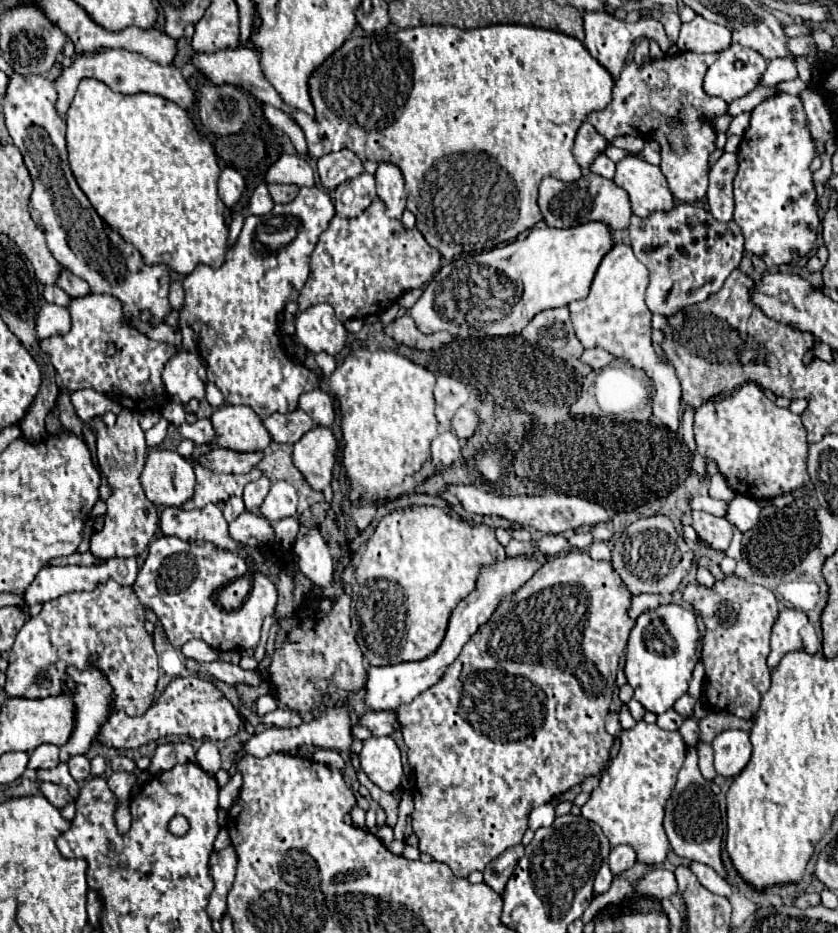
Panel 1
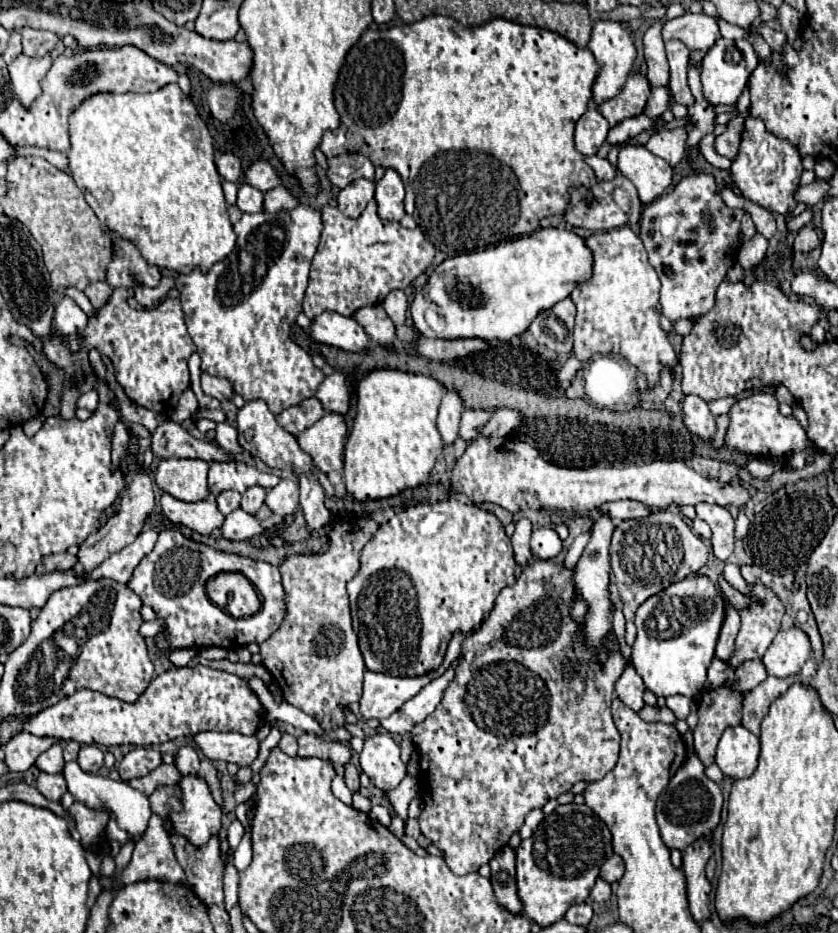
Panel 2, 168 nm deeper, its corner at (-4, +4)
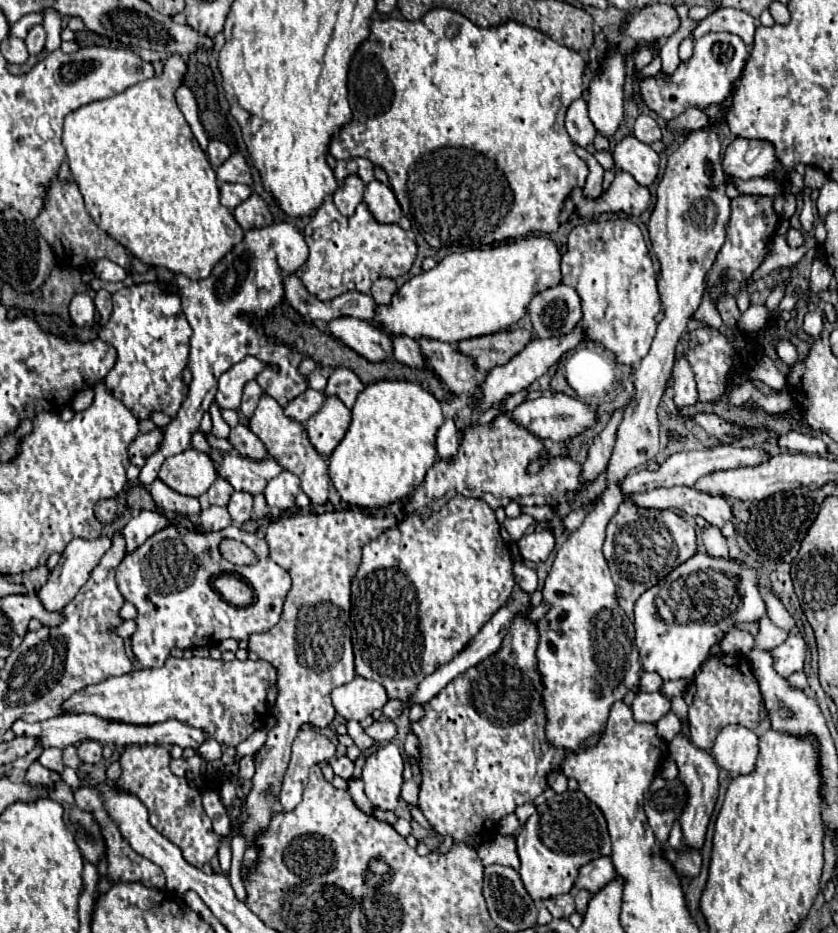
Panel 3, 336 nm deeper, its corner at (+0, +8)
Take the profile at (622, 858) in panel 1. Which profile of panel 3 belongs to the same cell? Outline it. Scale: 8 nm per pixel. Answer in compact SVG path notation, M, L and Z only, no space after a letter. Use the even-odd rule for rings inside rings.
M599 857L599 859L593 859L589 865L581 867L575 889L589 889L591 893L597 893L613 879L615 879L615 869L611 863L611 857Z

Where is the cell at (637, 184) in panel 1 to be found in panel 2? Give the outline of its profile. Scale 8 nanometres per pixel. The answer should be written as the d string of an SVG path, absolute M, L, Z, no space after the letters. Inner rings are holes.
M625 147L619 151L619 173L633 181L641 203L651 203L671 185L671 165L645 147Z

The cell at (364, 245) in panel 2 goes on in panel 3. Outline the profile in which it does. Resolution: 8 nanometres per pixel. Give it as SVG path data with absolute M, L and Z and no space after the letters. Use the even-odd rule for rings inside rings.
M325 199L305 227L305 241L309 245L309 259L297 275L319 301L331 301L349 291L367 295L377 279L397 279L409 273L417 257L415 233L401 229L397 223L385 225L375 221L365 203L357 207L355 215L345 217L335 209L331 199Z

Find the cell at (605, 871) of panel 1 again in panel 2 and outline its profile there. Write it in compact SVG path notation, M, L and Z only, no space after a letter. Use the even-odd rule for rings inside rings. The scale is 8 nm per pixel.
M597 879L597 883L593 885L591 893L589 893L589 901L595 901L595 903L603 903L611 897L611 885L603 879Z

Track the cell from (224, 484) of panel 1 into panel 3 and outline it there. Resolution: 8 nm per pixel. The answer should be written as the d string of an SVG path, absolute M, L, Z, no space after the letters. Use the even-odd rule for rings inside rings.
M225 453L223 461L217 467L219 477L227 479L235 487L235 491L247 491L251 495L263 493L267 481L277 477L281 471L283 467L273 459L253 461L237 453Z

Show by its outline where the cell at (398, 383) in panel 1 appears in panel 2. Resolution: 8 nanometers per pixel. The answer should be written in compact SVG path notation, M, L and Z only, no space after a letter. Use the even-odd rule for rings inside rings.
M377 369L367 373L357 385L357 415L353 421L351 435L345 445L345 469L343 481L347 493L357 501L373 501L393 497L405 489L415 489L423 485L443 451L443 441L437 431L437 413L445 389L427 375L413 375L393 369Z

